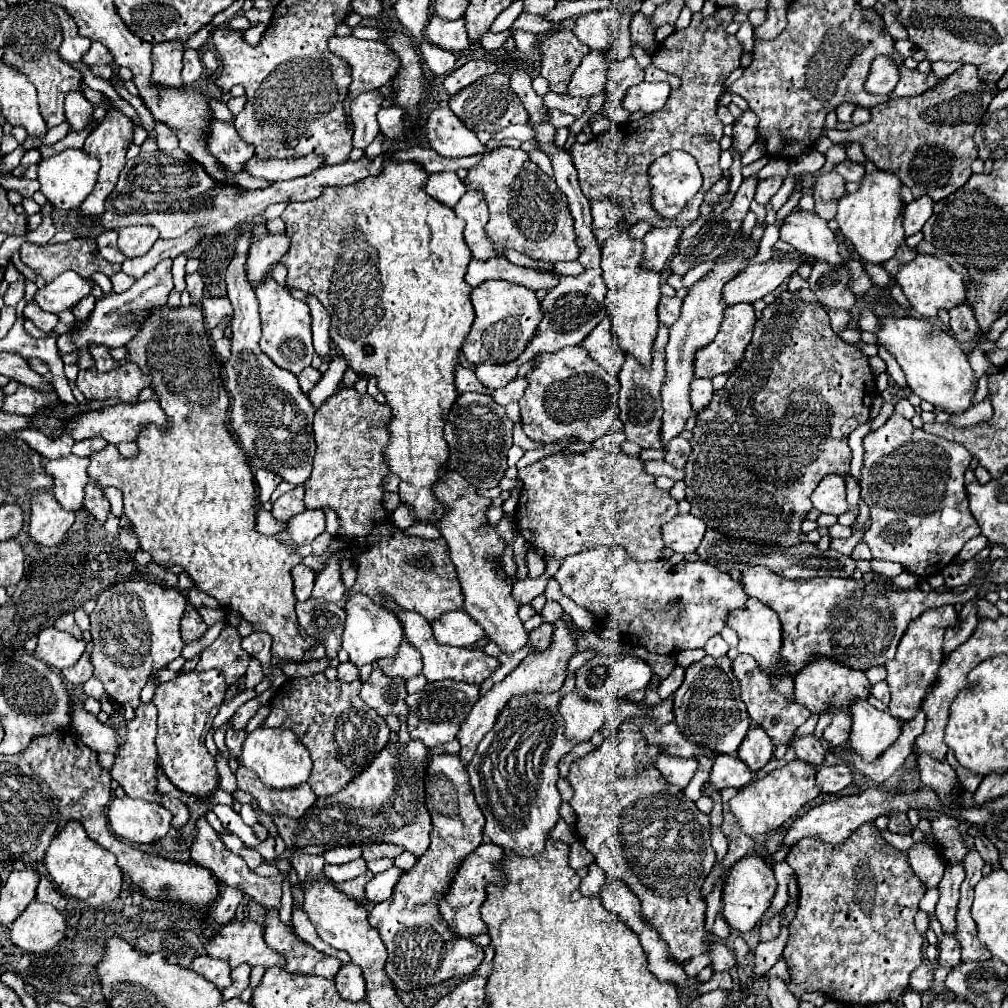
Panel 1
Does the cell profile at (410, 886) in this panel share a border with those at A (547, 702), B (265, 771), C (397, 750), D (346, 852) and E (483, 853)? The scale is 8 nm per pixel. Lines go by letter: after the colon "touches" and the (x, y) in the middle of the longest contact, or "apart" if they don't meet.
A: touches (474, 798)
B: apart
C: touches (426, 806)
D: apart
E: touches (447, 893)

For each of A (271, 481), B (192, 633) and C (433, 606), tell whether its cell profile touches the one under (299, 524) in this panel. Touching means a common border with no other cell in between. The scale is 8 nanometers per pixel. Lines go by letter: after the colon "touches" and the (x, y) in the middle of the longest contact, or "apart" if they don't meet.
A: apart
B: apart
C: touches (312, 508)

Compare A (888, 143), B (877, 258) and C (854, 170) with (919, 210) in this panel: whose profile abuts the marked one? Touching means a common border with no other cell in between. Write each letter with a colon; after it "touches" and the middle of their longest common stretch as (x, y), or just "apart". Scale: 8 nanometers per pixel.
A: touches (927, 196)
B: touches (902, 220)
C: apart

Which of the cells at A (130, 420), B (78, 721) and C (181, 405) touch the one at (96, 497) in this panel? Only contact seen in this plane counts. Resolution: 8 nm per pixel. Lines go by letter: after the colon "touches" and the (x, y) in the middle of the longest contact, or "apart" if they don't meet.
A: apart
B: apart
C: touches (97, 482)

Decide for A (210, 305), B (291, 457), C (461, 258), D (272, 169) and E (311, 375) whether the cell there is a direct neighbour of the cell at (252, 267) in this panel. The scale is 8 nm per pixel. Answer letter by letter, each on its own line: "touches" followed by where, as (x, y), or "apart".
A: apart
B: touches (244, 269)
C: touches (288, 246)
D: apart
E: apart

